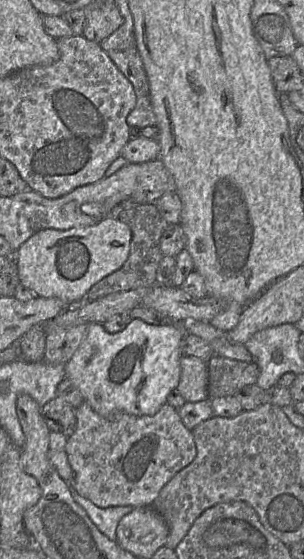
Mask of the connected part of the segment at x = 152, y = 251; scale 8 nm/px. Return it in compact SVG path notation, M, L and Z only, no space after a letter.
M129 198L112 211L113 216L131 230L129 256L120 269L104 277L89 289L85 297L87 301L94 301L117 292L156 285L157 270L163 258L160 238L169 223L161 216L155 204L134 204Z

